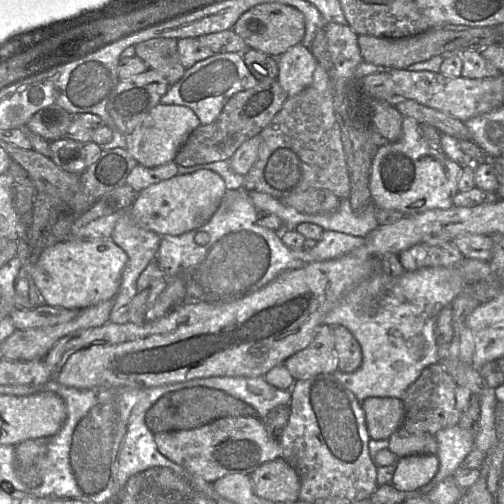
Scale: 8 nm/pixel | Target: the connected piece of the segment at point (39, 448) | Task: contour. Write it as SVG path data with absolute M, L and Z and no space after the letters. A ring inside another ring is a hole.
M47 438L25 440L15 445L15 472L27 487L41 484L41 462L47 452Z

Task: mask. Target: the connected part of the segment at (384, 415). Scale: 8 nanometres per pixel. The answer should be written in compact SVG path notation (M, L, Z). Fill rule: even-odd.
M368 397L361 401L366 425L372 439L384 440L402 427L405 407L401 398Z

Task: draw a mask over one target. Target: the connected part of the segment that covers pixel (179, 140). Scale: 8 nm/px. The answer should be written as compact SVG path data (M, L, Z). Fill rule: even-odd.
M159 103L135 129L126 135L126 150L138 164L153 167L175 160L189 135L201 124L192 109L183 105Z

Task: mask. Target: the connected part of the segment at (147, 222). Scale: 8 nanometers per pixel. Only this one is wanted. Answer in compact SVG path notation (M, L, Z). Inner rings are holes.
M212 170L177 174L141 190L131 204L131 212L140 226L160 236L179 235L209 222L218 210L226 190L223 178Z

